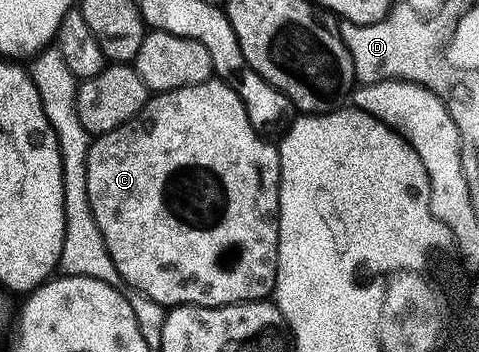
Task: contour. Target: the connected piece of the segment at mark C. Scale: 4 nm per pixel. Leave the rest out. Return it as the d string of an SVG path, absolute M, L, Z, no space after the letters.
M212 77L208 79L206 83L198 83L197 85L189 85L181 89L161 91L152 94L144 107L140 109L132 119L128 120L127 123L113 128L112 131L96 134L94 138L92 138L89 157L87 158L87 192L89 193L89 205L91 206L93 217L97 221L97 229L101 229L101 237L105 241L107 252L115 266L115 274L120 280L123 278L124 281L135 290L135 293L144 295L145 297L153 297L153 301L163 304L163 306L168 309L172 307L182 307L184 305L194 305L196 307L226 307L228 303L263 301L274 292L275 270L279 264L279 148L274 142L270 143L269 140L262 139L259 135L262 134L260 134L257 128L249 121L249 113L241 101L241 97L237 97L237 93L228 83Z

